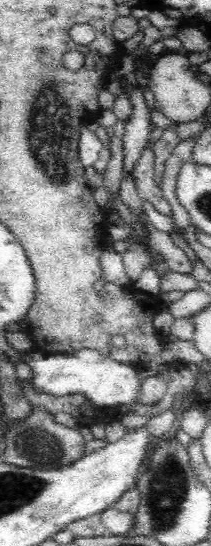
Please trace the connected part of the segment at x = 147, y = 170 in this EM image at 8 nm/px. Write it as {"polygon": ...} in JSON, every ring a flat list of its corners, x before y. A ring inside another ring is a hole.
{"polygon":[[148,144,142,151,140,159,138,159,138,163,136,163,136,167,132,172,134,187,142,201,149,203,161,214,170,216,173,213,172,208,164,197,161,187,156,185,154,158,151,144]]}

